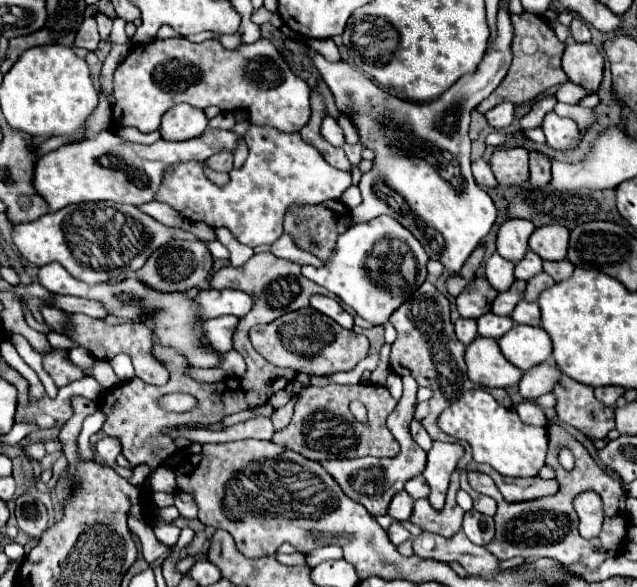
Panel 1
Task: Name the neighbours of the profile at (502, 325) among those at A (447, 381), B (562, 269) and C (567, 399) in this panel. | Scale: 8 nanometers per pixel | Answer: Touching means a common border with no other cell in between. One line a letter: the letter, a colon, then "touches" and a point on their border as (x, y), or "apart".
A: apart
B: apart
C: apart

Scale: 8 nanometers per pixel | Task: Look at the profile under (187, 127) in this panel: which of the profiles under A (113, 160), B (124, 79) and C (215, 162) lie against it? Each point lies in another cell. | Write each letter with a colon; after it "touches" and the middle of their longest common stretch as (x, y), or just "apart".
A: touches (183, 140)
B: touches (177, 104)
C: apart

